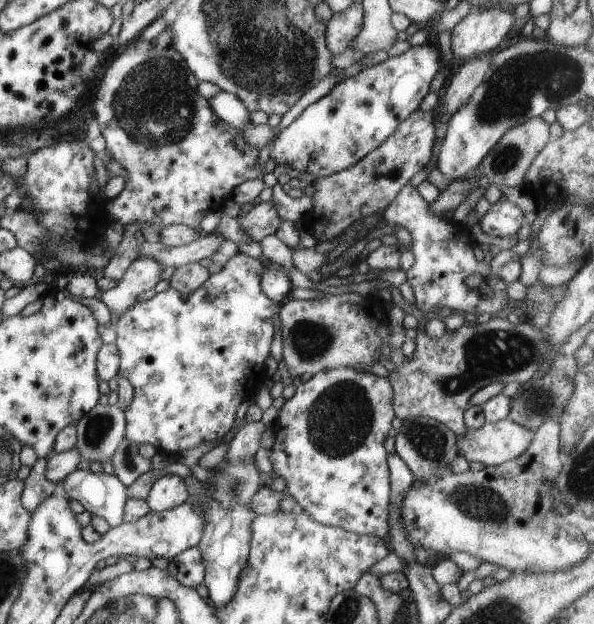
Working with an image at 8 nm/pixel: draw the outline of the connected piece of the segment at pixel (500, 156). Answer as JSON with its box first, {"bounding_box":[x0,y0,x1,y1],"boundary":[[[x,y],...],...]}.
{"bounding_box":[476,117,549,187],"boundary":[[[540,117],[530,118],[519,126],[514,126],[506,130],[492,149],[484,156],[481,161],[482,176],[476,182],[477,187],[488,187],[488,184],[500,184],[500,186],[520,187],[522,186],[522,176],[528,169],[528,166],[534,160],[534,156],[542,150],[549,142],[549,126],[545,124]]]}

